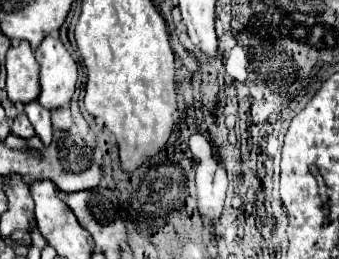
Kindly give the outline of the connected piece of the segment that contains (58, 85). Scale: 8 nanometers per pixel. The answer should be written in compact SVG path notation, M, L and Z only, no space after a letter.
M48 35L36 49L36 61L40 63L38 103L46 109L68 107L78 79L78 69L72 55L58 37Z

